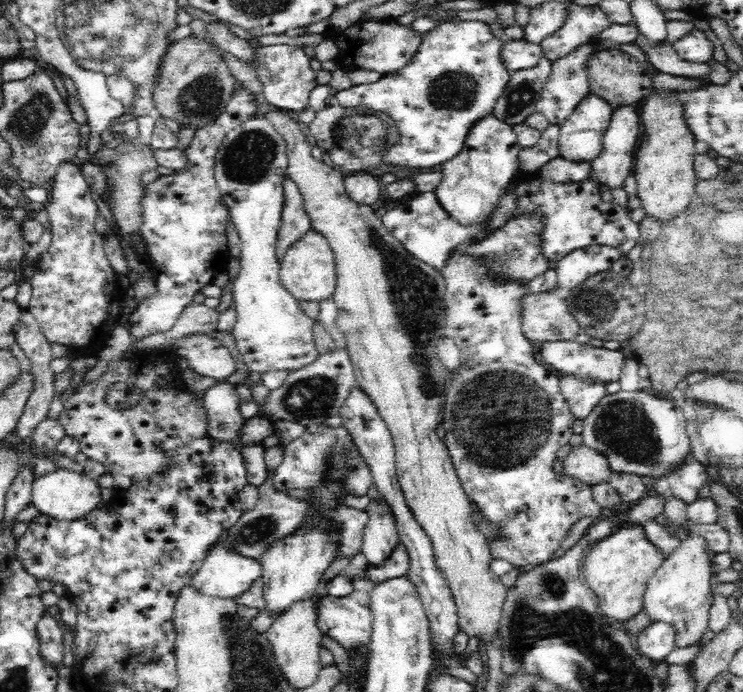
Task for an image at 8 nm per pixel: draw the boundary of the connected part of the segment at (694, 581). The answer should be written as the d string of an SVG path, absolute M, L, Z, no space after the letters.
M689 532L688 538L680 540L680 545L665 556L647 585L642 610L648 614L651 622L662 621L676 629L676 648L686 648L699 642L708 626L714 598L711 581L715 577L708 547L702 535Z

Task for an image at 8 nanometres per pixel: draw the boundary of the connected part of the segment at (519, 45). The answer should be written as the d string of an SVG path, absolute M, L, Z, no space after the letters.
M506 40L502 44L502 63L506 65L506 69L511 72L532 68L538 64L540 56L543 52L539 44L532 44L526 40Z

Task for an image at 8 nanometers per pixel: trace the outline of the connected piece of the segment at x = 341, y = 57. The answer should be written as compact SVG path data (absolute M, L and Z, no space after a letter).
M365 12L362 18L353 25L348 26L346 31L340 32L330 28L326 35L327 39L339 48L336 59L339 61L341 68L346 71L372 70L382 75L404 68L416 56L423 38L423 35L416 32L411 25L404 26L404 24L399 24L396 20L381 21L366 18Z

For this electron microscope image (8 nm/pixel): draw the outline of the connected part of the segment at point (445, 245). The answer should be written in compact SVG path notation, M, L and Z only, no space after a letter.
M435 191L415 193L402 199L399 205L392 206L381 217L384 226L389 230L394 239L415 258L432 268L440 270L452 251L457 246L466 246L474 242L474 238L482 236L487 229L487 220L474 224L474 226L462 226L457 220L451 218L439 203Z

